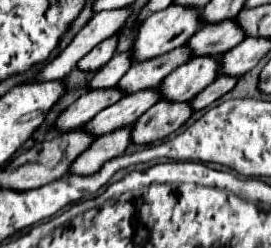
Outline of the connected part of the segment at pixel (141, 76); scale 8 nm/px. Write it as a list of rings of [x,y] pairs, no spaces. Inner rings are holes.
[[[181,46],[163,56],[145,62],[135,62],[127,70],[127,74],[117,82],[117,88],[121,88],[121,92],[125,92],[127,96],[131,92],[141,92],[145,88],[157,88],[167,74],[171,74],[177,66],[185,64],[189,58],[189,48]]]

